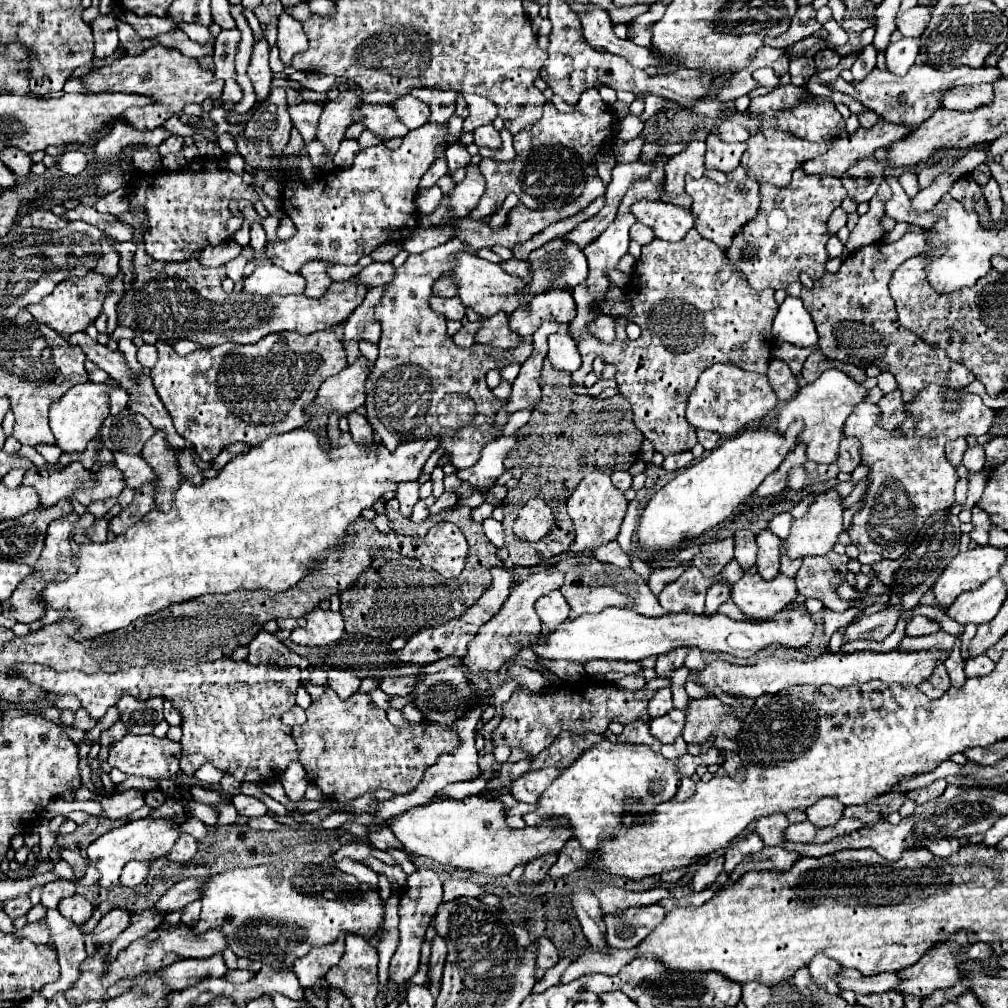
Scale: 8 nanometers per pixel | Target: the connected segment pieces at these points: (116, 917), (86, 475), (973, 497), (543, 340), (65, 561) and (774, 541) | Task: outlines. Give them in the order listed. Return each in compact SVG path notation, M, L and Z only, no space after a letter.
M113 908L111 912L107 912L99 920L99 924L89 932L89 936L93 936L95 944L113 942L117 938L117 934L129 926L129 918L131 918L129 910L125 910L125 908Z
M73 462L63 470L55 470L47 466L43 470L31 470L23 476L23 486L33 486L39 494L41 506L51 508L59 500L67 500L73 496L75 488L93 488L93 474L81 466L81 462Z
M983 468L983 470L979 470L979 472L967 476L967 480L969 480L967 502L965 502L965 504L957 504L957 506L951 506L951 512L953 512L953 514L959 514L963 508L973 508L973 506L981 500L981 494L983 494L987 476L989 476L989 470L987 470L987 468Z
M549 322L549 324L541 324L539 330L535 332L533 354L527 358L527 362L521 364L521 372L519 372L517 380L513 382L511 396L509 396L509 400L505 400L503 408L497 412L495 430L503 430L513 412L517 412L521 408L535 408L535 404L541 400L539 372L541 372L543 360L547 356L547 338L549 338L549 334L553 334L557 330L559 330L559 324Z
M72 512L67 517L50 523L46 531L45 547L35 568L52 569L52 572L75 572L73 564L69 562L73 556L69 538L75 522L80 518L80 515Z
M769 530L757 534L757 574L771 580L779 574L779 538Z

